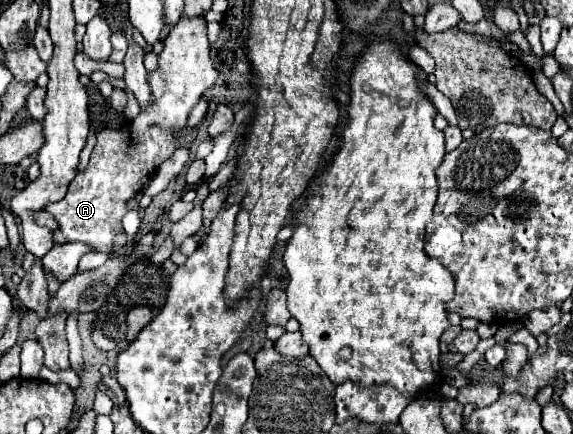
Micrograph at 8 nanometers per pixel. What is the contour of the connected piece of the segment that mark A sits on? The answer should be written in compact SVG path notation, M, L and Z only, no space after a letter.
M182 17L176 23L176 27L168 33L168 37L164 39L164 49L158 55L158 67L148 73L154 101L148 107L144 107L132 123L122 125L118 129L98 131L96 147L90 155L88 167L84 171L78 171L78 177L74 177L74 181L70 181L70 189L62 201L56 201L54 205L46 207L46 211L52 213L52 217L58 221L58 227L60 227L62 235L68 239L68 243L80 241L84 245L90 245L92 251L96 251L96 253L112 251L114 239L118 235L126 235L126 231L122 227L122 219L128 211L132 211L128 201L146 187L146 183L150 181L150 175L154 175L154 171L168 157L172 157L172 153L178 149L178 133L182 129L186 129L192 107L200 101L204 91L214 87L216 79L218 79L218 71L216 71L214 63L210 61L210 43L206 39L204 19L202 17L196 17L196 19Z

